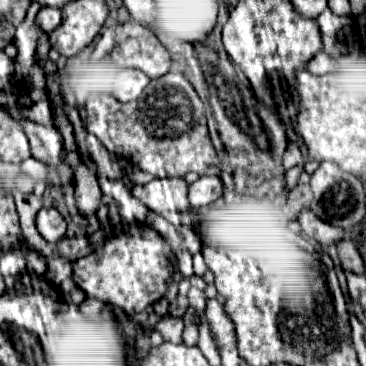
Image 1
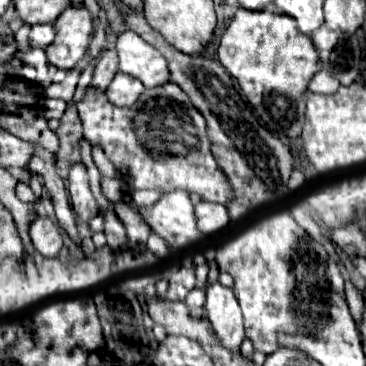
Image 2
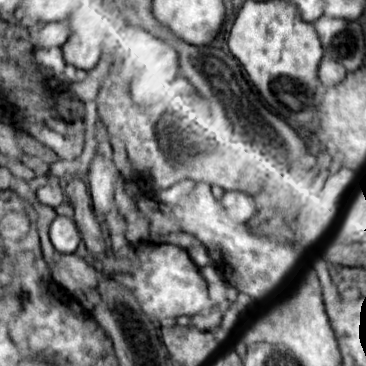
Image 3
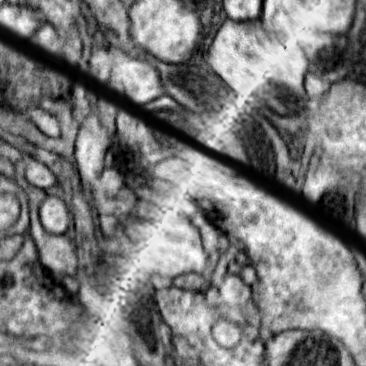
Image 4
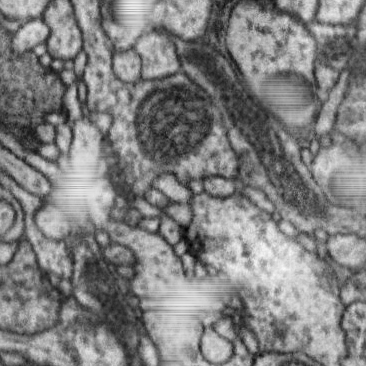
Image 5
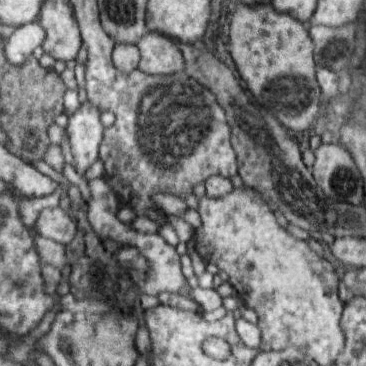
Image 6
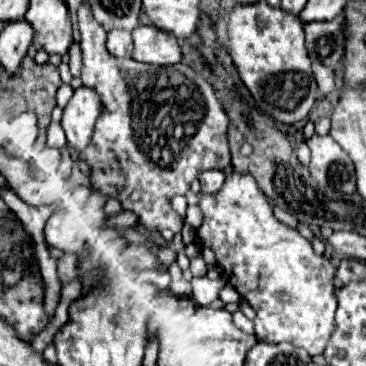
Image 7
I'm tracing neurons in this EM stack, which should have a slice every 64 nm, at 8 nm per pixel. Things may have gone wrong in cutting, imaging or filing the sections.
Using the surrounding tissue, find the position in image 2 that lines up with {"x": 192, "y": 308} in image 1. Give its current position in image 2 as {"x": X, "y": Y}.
{"x": 193, "y": 291}

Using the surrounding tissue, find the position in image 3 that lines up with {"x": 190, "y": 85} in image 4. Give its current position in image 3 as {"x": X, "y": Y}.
{"x": 209, "y": 68}

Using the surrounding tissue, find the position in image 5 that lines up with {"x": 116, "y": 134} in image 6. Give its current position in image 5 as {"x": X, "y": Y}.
{"x": 116, "y": 134}

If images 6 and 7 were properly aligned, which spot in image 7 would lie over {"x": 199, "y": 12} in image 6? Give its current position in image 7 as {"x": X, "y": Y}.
{"x": 193, "y": 5}

